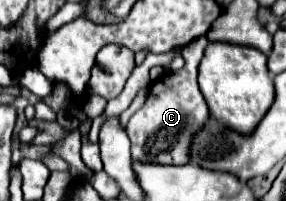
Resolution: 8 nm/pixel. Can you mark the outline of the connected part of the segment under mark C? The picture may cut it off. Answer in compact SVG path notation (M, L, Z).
M198 37L184 47L186 65L176 73L166 73L152 83L150 93L142 109L130 117L126 131L132 141L132 159L150 161L160 165L184 165L188 163L188 149L192 135L208 119L208 105L198 87L198 65L208 45L206 37Z

